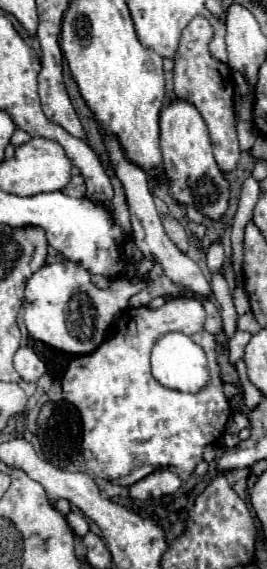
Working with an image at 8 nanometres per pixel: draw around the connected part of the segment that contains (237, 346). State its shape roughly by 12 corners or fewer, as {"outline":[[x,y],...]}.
{"outline":[[237,331],[228,340],[229,360],[243,359],[251,334]]}

